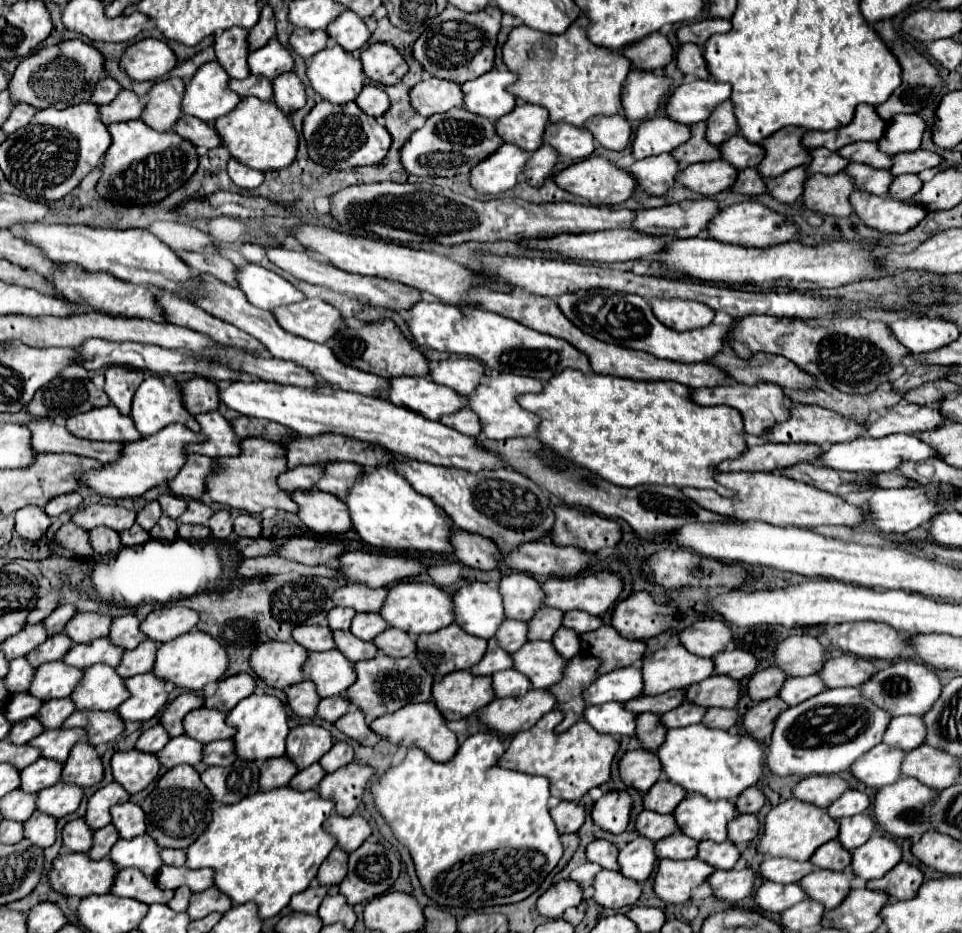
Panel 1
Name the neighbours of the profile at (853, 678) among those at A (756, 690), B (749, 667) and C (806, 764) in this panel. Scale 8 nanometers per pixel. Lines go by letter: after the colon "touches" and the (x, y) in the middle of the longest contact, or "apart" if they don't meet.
A: apart
B: apart
C: touches (844, 686)

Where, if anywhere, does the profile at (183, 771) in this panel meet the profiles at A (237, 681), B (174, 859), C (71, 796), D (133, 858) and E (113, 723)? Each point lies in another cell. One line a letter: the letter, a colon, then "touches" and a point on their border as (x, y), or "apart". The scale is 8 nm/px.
A: apart
B: touches (173, 848)
C: apart
D: touches (153, 839)
E: apart

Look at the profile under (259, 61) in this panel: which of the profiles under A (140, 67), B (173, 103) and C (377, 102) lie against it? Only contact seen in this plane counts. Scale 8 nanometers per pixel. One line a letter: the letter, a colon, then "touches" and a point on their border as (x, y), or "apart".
A: apart
B: apart
C: apart

